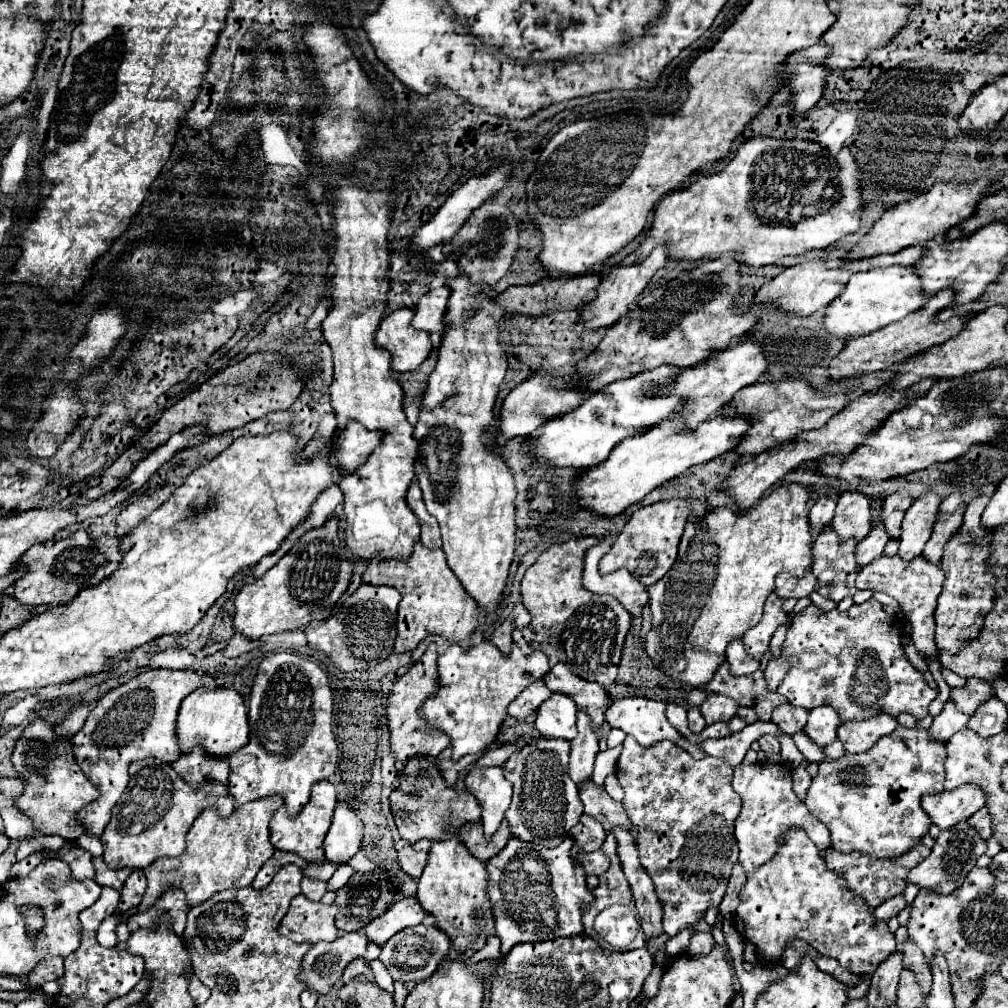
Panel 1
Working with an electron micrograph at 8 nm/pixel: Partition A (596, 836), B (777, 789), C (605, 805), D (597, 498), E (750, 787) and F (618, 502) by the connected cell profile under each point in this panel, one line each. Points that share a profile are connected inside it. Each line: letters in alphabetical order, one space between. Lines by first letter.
A
B E
C
D F

